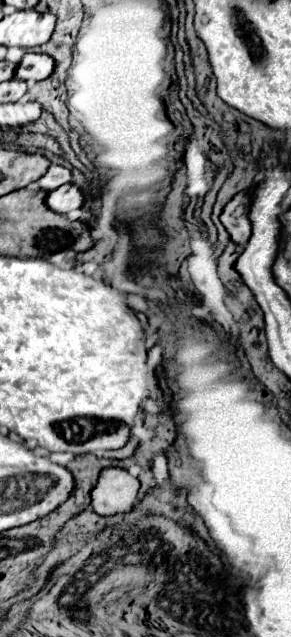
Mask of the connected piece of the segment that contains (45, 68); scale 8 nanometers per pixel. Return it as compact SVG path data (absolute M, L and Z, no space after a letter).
M26 53L20 59L16 77L22 81L30 81L30 79L42 81L42 79L48 79L54 69L56 69L56 61L52 57L42 55L42 53Z

